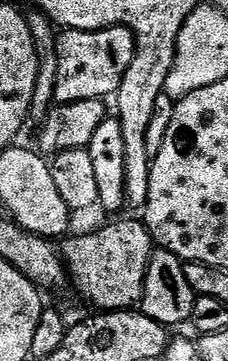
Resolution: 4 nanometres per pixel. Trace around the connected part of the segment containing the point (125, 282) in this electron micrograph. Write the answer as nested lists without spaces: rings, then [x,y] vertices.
[[[139,218],[136,219],[120,219],[117,223],[112,223],[109,227],[104,227],[101,231],[92,231],[89,235],[80,235],[77,239],[69,238],[68,244],[63,244],[62,254],[64,257],[65,263],[68,265],[68,273],[70,276],[71,286],[74,288],[77,287],[80,290],[80,295],[88,303],[93,303],[93,308],[99,309],[100,311],[126,311],[129,310],[139,300],[140,292],[144,290],[144,274],[148,268],[148,259],[152,256],[154,250],[154,244],[152,242],[152,236],[148,234],[147,227],[144,226],[143,222]]]

